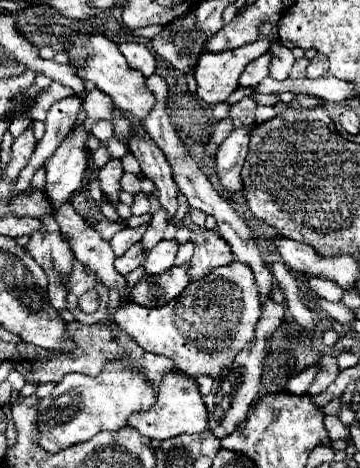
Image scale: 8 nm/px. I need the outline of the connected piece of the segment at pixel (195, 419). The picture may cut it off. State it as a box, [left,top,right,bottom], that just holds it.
[127,374,207,440]

